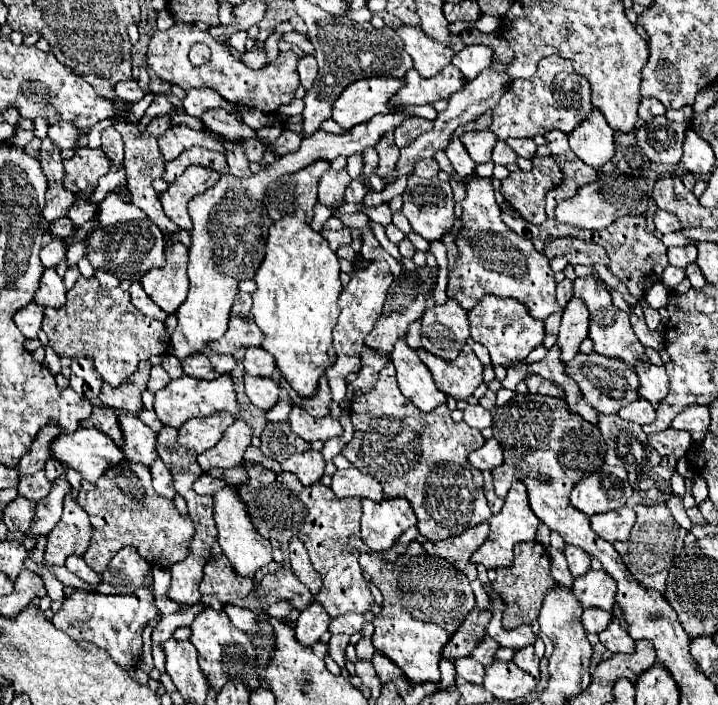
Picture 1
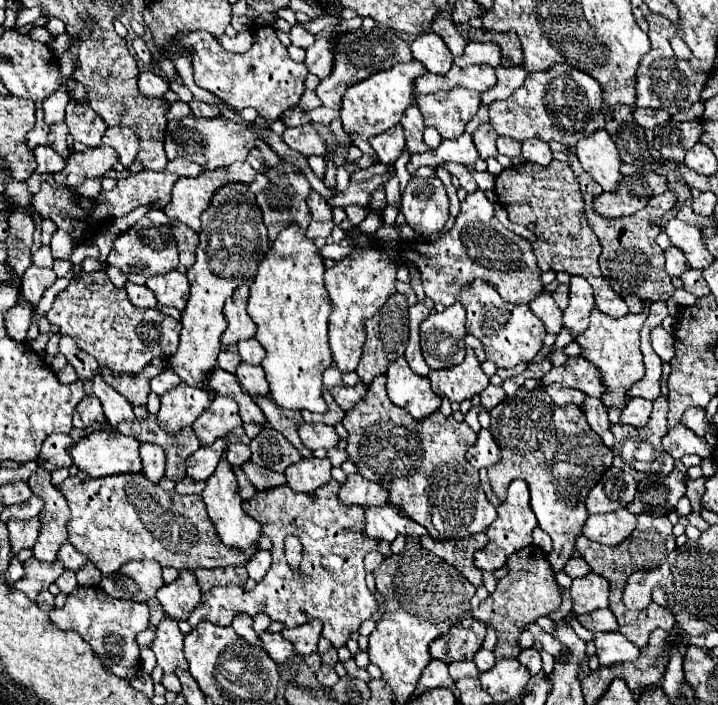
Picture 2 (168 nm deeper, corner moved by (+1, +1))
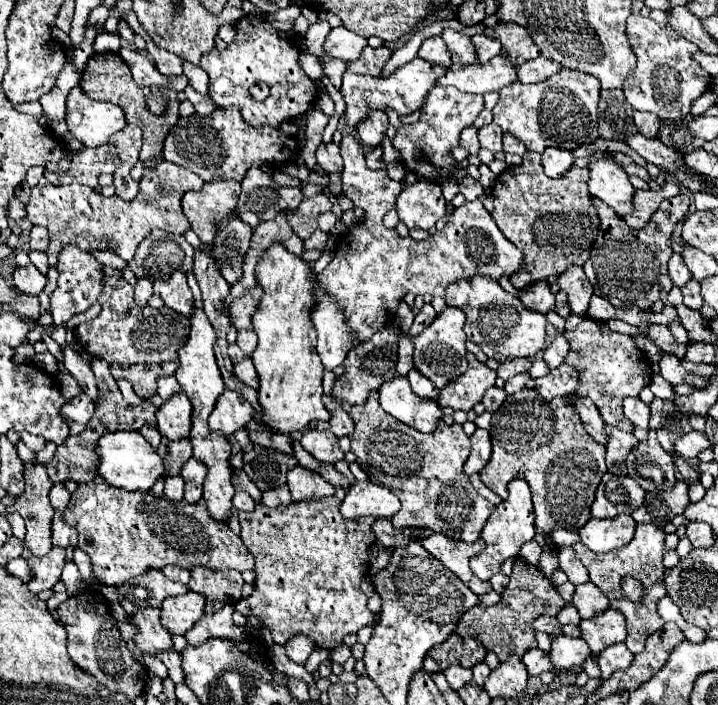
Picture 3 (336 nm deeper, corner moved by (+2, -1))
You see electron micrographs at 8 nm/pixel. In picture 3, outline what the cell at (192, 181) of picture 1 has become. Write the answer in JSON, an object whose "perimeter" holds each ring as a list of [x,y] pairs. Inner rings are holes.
{"perimeter":[[[235,179],[205,183],[201,191],[187,191],[181,197],[181,207],[191,223],[191,229],[203,243],[211,243],[215,237],[213,223],[227,219],[237,205],[241,183]]]}

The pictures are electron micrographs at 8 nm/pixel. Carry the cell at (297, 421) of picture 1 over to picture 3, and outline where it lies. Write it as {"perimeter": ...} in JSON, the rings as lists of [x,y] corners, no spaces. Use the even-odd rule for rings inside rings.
{"perimeter":[[[307,431],[301,437],[301,445],[303,449],[307,449],[315,459],[323,461],[323,463],[335,463],[339,459],[343,459],[343,451],[337,447],[337,437],[331,431]]]}

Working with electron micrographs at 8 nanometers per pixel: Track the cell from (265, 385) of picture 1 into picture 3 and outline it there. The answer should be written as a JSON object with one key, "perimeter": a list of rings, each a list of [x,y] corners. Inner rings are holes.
{"perimeter":[[[245,357],[241,363],[237,363],[235,369],[233,369],[233,373],[235,373],[235,375],[237,375],[245,385],[257,389],[259,379],[257,379],[257,371],[255,371],[255,367],[253,367],[251,357]]]}

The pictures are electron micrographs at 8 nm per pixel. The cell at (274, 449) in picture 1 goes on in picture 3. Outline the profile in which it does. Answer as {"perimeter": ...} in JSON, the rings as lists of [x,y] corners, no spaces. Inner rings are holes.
{"perimeter":[[[253,447],[245,453],[243,471],[259,487],[259,491],[285,485],[285,475],[297,465],[293,455],[281,455],[281,451],[269,451],[267,447]]]}

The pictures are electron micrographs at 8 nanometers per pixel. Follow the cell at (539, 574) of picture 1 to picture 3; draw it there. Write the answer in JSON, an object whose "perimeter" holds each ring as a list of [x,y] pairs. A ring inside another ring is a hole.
{"perimeter":[[[517,557],[513,565],[513,573],[509,577],[509,585],[501,593],[501,601],[491,607],[477,605],[471,611],[467,611],[457,625],[459,635],[477,637],[489,651],[493,651],[499,661],[505,661],[509,655],[523,657],[525,651],[537,647],[535,631],[531,629],[531,621],[543,613],[557,615],[559,609],[565,605],[553,583],[531,563],[527,563],[523,557]]]}

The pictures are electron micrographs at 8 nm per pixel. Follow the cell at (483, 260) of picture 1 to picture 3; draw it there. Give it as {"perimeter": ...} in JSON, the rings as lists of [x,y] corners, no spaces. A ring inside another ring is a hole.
{"perimeter":[[[343,133],[339,147],[345,163],[341,173],[343,193],[355,207],[365,211],[365,219],[339,239],[333,261],[317,275],[317,281],[325,293],[341,305],[345,323],[349,323],[353,331],[353,347],[369,341],[369,329],[381,329],[389,317],[395,315],[399,299],[403,299],[405,293],[445,297],[445,287],[449,283],[471,279],[473,275],[485,275],[499,281],[501,277],[511,277],[521,269],[523,253],[505,239],[479,199],[457,207],[449,215],[445,227],[425,241],[413,241],[411,237],[403,239],[387,229],[381,219],[387,211],[395,208],[403,185],[389,179],[387,171],[367,169],[363,149],[355,135]]]}

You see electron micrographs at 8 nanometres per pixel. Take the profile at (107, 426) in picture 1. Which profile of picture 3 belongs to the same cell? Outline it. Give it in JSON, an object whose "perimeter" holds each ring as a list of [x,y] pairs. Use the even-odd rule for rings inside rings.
{"perimeter":[[[81,393],[77,397],[73,397],[63,409],[61,409],[61,415],[65,417],[65,421],[69,423],[71,427],[71,435],[77,435],[85,429],[87,421],[93,417],[95,413],[95,403],[89,399],[89,395]]]}

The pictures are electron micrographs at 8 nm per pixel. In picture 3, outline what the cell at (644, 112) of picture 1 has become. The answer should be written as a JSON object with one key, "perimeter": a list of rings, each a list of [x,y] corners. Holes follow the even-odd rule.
{"perimeter":[[[635,111],[633,119],[635,119],[635,127],[639,129],[639,133],[641,133],[641,135],[651,137],[651,139],[653,139],[653,137],[657,137],[659,127],[661,127],[661,119],[657,119],[657,115]]]}

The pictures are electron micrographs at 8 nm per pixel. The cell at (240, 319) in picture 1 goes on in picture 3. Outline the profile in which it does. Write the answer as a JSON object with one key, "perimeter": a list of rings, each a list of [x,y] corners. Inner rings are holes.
{"perimeter":[[[255,285],[253,289],[249,289],[245,295],[233,299],[233,303],[229,303],[229,317],[231,317],[231,325],[239,331],[239,329],[251,329],[253,321],[251,315],[261,299],[263,291],[259,285]]]}

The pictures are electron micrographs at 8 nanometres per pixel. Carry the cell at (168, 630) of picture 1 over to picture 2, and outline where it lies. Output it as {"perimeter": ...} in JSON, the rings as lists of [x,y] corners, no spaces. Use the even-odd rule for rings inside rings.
{"perimeter":[[[330,481],[310,495],[294,493],[288,485],[282,485],[270,489],[270,493],[256,493],[254,499],[244,501],[242,509],[254,521],[262,523],[262,535],[272,541],[272,565],[252,591],[246,591],[244,587],[218,587],[204,593],[188,623],[196,627],[206,619],[214,625],[226,627],[240,613],[250,617],[266,613],[270,621],[278,621],[284,627],[296,627],[318,619],[324,625],[322,635],[334,647],[346,645],[350,635],[358,631],[360,623],[378,611],[378,603],[364,583],[366,571],[362,571],[364,555],[378,549],[378,541],[364,535],[364,509],[342,505],[338,501],[338,491],[338,481]],[[288,535],[296,535],[302,543],[298,571],[294,571],[284,557],[284,539]]]}

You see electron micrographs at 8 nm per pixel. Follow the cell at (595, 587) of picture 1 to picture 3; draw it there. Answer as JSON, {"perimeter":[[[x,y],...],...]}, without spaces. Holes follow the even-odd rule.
{"perimeter":[[[591,581],[577,585],[575,587],[575,595],[573,595],[573,605],[577,607],[581,619],[589,619],[595,617],[599,613],[603,613],[609,607],[607,597],[603,595],[603,591],[599,591]]]}

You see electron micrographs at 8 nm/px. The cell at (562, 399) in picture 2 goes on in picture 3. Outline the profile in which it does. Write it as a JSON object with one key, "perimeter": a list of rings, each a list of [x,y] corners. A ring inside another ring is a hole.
{"perimeter":[[[569,395],[567,397],[569,403],[573,403],[573,407],[577,409],[583,425],[585,425],[585,431],[595,439],[599,441],[601,445],[607,443],[607,433],[605,433],[605,421],[601,417],[601,413],[597,411],[597,407],[593,405],[591,399],[585,399],[585,397],[579,397],[579,395]]]}

